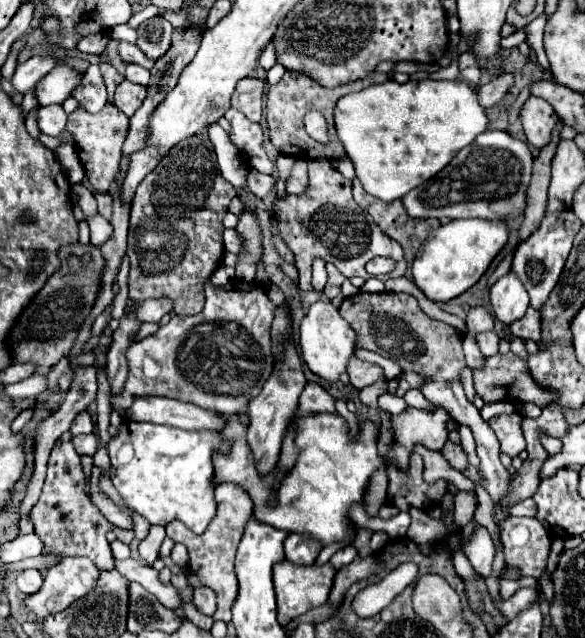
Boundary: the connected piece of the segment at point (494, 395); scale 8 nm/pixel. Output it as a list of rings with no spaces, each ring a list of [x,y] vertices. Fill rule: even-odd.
[[[507,352],[507,354],[493,354],[489,358],[485,358],[485,364],[481,370],[477,370],[473,374],[475,378],[475,392],[477,396],[483,398],[485,404],[491,404],[491,402],[521,402],[521,404],[535,404],[539,408],[545,408],[545,404],[553,404],[553,400],[557,400],[557,394],[549,392],[549,388],[541,388],[529,368],[527,368],[527,362],[521,360],[519,356],[515,356],[513,352]]]

